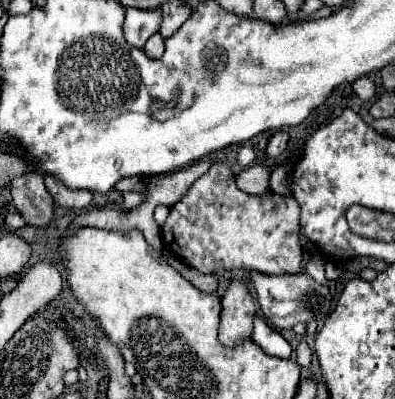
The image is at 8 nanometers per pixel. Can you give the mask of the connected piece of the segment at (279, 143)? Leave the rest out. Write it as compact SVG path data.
M277 131L271 139L269 139L269 143L267 143L267 155L269 157L279 157L283 151L285 151L285 147L287 147L287 141L289 141L289 135L285 133L285 131Z

